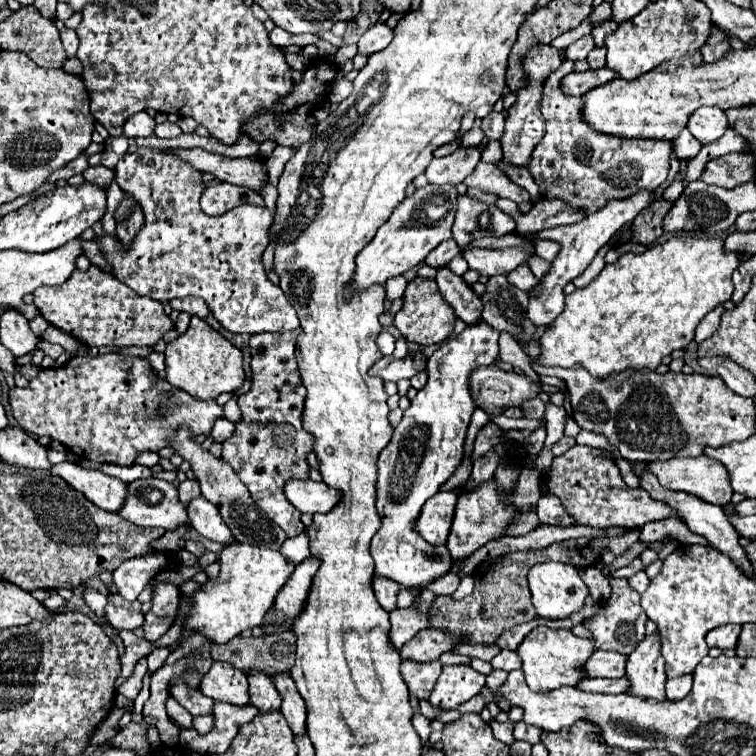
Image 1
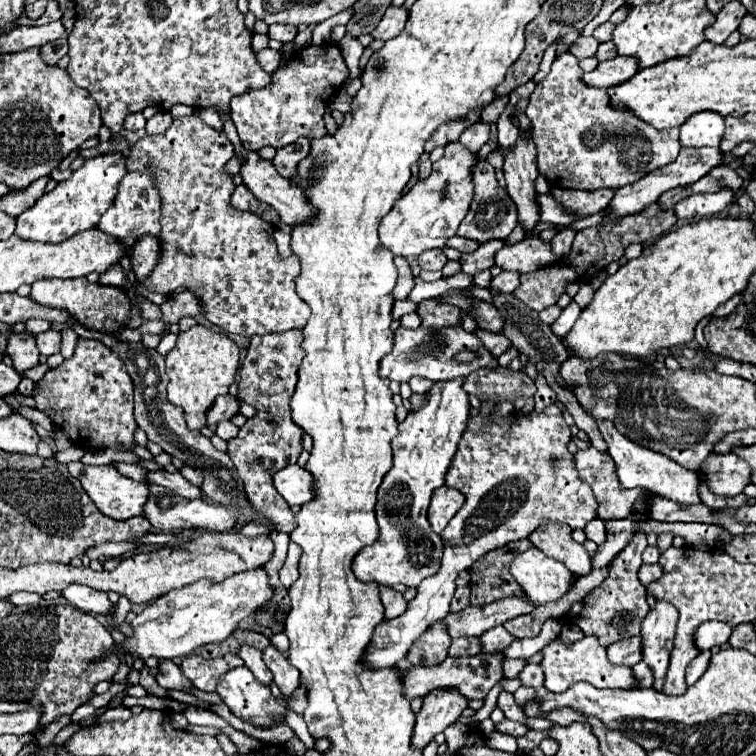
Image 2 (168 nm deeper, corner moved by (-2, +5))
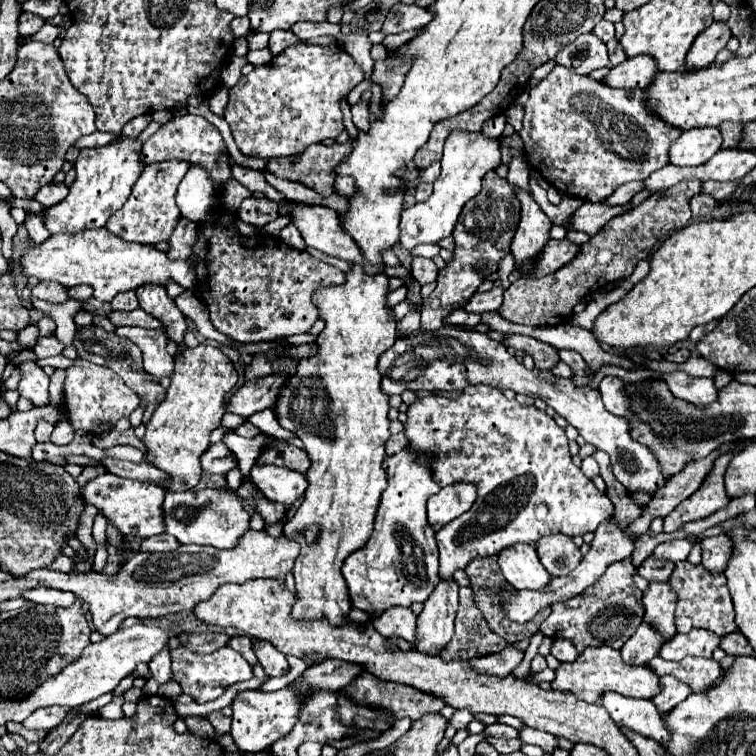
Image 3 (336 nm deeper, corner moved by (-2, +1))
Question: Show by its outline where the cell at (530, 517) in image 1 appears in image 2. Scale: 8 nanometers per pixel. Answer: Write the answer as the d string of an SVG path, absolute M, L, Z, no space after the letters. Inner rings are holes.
M548 521L540 525L528 537L540 551L552 559L562 561L574 575L588 575L592 571L592 559L588 557L584 545L572 539L572 529L568 525L558 525L558 521Z

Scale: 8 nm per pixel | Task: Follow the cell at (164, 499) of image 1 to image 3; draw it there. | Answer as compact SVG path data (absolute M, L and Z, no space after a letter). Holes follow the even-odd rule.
M234 467L226 473L224 489L202 489L202 491L182 491L182 493L166 493L164 499L164 519L166 533L176 537L178 543L196 543L210 545L216 549L232 549L238 543L238 537L250 529L250 513L242 507L236 491L242 483L240 469Z

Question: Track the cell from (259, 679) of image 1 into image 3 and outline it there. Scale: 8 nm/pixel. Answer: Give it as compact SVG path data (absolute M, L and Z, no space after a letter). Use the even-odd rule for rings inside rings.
M234 635L234 637L230 637L228 647L232 647L236 653L240 653L250 665L256 665L258 659L256 659L256 655L252 651L252 641L246 635Z

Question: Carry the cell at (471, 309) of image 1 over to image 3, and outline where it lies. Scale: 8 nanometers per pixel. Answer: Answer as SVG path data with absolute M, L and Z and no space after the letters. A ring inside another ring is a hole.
M508 335L504 345L506 347L514 347L516 351L524 351L526 355L530 355L538 369L552 369L560 361L556 347L552 347L548 343L542 343L542 341L536 341L532 337Z

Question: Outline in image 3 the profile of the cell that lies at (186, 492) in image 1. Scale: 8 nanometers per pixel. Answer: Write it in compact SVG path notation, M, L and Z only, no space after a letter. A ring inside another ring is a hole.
M222 443L210 445L210 449L202 455L202 469L206 473L228 473L236 465L234 453Z

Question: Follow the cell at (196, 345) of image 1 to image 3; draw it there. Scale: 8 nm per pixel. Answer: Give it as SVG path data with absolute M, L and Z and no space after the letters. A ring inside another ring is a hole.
M198 345L196 349L182 349L180 355L176 355L176 367L174 367L174 377L168 387L164 403L158 405L154 411L152 419L146 425L146 435L142 437L142 443L146 447L146 461L162 469L170 481L162 485L166 491L188 491L198 485L202 477L202 467L200 467L200 455L210 447L210 433L220 427L222 417L226 413L224 409L224 399L230 393L230 389L236 385L238 373L230 359L212 345Z

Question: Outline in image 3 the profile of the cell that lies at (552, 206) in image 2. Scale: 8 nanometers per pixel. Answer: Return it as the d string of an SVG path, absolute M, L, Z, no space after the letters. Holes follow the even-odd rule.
M584 203L572 217L572 231L584 231L588 235L596 235L610 219L630 211L634 205L626 203L626 205L606 205L606 203Z

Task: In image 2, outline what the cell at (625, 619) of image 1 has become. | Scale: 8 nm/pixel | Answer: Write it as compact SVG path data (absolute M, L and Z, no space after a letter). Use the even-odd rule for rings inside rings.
M640 531L614 559L606 581L602 585L598 585L592 593L588 593L582 601L574 603L570 613L566 615L584 631L584 635L598 637L604 647L608 647L620 639L640 635L640 623L646 617L646 613L650 611L650 607L646 603L646 587L638 581L638 575L636 575L642 565L640 557L642 557L644 549L646 549L646 533Z

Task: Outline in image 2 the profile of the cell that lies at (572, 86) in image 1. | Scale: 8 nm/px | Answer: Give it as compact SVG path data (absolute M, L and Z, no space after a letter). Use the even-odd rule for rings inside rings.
M614 57L610 61L598 63L598 67L590 73L582 75L582 81L588 87L612 87L622 81L628 81L638 71L638 63L634 57Z

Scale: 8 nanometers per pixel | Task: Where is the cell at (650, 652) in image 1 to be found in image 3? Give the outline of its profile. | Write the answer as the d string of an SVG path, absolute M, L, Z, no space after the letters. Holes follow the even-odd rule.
M668 581L664 583L648 583L648 589L644 591L644 621L658 629L666 639L670 639L676 633L674 625L674 609L676 609L676 595Z

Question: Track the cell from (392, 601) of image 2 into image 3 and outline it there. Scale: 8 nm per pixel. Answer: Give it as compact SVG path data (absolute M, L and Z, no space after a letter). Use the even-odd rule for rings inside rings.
M392 607L384 611L378 619L372 621L374 629L384 637L398 635L410 645L414 643L414 629L416 629L416 615L408 607Z

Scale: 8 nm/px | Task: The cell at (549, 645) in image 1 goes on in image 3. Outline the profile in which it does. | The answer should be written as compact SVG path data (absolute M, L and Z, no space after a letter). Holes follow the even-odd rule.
M602 645L586 649L574 663L562 663L556 669L556 679L552 681L554 691L568 691L586 703L598 703L602 693L616 691L624 697L652 699L660 691L660 677L648 665L628 665L622 661L620 651Z

